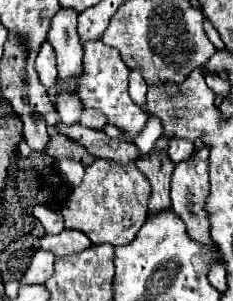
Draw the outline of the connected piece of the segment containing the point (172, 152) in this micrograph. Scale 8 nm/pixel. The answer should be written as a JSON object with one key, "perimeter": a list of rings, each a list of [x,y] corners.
{"perimeter":[[[179,138],[169,140],[167,154],[169,154],[169,158],[171,158],[175,164],[179,164],[179,162],[187,160],[187,158],[193,154],[193,142],[189,142],[189,140],[179,140]]]}

